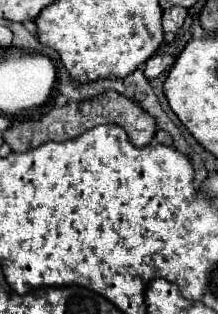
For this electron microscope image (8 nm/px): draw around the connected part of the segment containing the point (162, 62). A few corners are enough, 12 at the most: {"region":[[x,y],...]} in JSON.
{"region":[[155,54],[145,64],[149,80],[169,70],[175,62],[171,54]]}

